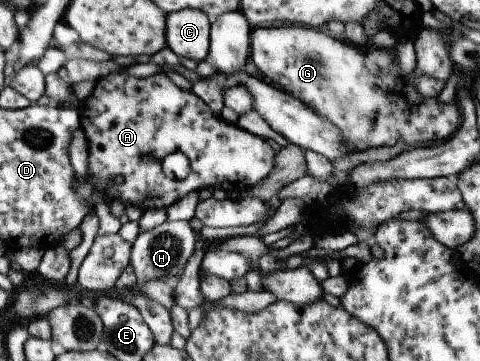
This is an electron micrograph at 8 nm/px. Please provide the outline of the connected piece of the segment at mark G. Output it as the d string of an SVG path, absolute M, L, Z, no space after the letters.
M279 26L279 54L277 27L254 29L251 57L265 80L327 118L345 138L345 150L349 153L372 146L393 146L397 140L411 148L419 142L443 142L460 125L460 112L453 101L425 100L413 88L417 76L446 80L456 69L451 56L447 56L445 40L447 30L437 32L418 27L414 41L415 68L406 75L399 73L397 60L385 48L335 40L301 26Z

